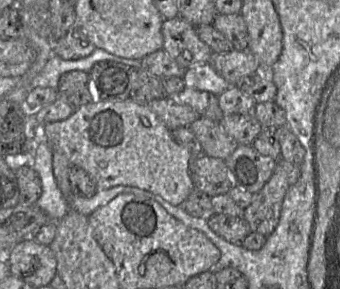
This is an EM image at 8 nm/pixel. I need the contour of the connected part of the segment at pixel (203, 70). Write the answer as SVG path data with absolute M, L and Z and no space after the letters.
M210 62L185 69L183 80L188 88L209 92L216 96L230 87L230 84L215 71Z

